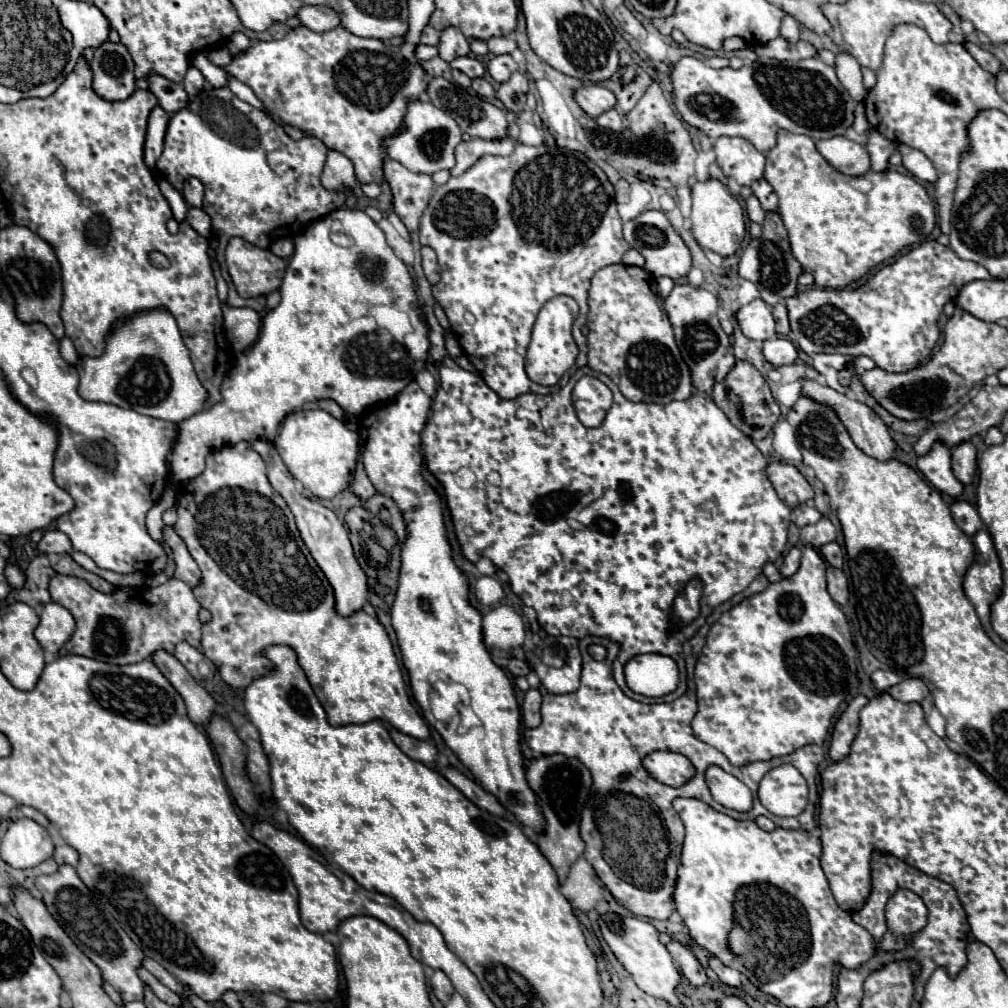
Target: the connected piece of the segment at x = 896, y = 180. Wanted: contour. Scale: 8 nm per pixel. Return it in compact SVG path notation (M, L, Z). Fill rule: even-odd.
M788 131L778 133L778 145L766 153L764 179L774 187L780 197L778 213L788 231L794 257L802 263L806 273L812 273L818 287L844 289L850 283L862 279L870 269L888 261L902 249L924 241L936 225L934 203L926 189L910 175L898 171L868 171L858 178L842 175L824 161L816 151L816 145L806 135L794 135Z

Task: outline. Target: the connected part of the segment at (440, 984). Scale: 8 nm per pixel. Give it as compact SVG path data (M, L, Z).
M434 971L432 979L430 979L430 987L434 991L434 995L440 999L442 1005L446 1005L454 993L454 987L450 983L450 979L442 973L442 971Z

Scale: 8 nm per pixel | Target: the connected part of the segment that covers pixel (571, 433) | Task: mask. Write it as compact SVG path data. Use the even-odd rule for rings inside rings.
M444 357L442 367L440 367L440 387L438 393L434 397L432 403L432 411L430 411L430 419L426 423L426 429L422 433L422 453L426 457L428 469L430 473L434 473L434 477L442 483L446 499L448 499L448 507L452 513L452 521L454 521L454 529L456 529L456 537L462 545L462 553L466 555L466 559L470 559L472 563L476 563L480 557L488 557L498 569L504 569L504 573L510 579L510 587L512 591L524 601L526 607L532 607L538 615L538 623L540 627L548 633L548 635L568 635L568 637L576 637L576 639L584 639L586 635L596 635L596 637L606 637L610 641L616 641L620 645L620 653L614 661L614 679L620 685L620 689L640 701L640 703L670 703L674 699L678 699L680 695L684 695L686 691L686 667L684 667L684 657L682 657L682 643L700 629L700 625L704 623L704 617L720 603L728 601L732 595L744 591L754 577L758 577L762 573L762 567L766 561L776 561L784 547L786 547L786 533L788 533L788 525L790 525L790 511L786 507L786 503L776 495L776 491L772 489L772 483L766 475L766 467L768 467L768 459L758 451L758 447L752 443L750 437L746 437L742 431L738 431L728 417L714 405L712 399L694 393L692 397L684 399L684 401L670 401L666 405L656 405L656 403L632 403L628 401L620 389L602 373L594 373L590 367L580 367L568 381L566 387L562 387L558 393L548 395L546 397L546 409L540 409L540 413L544 417L548 417L548 421L542 423L544 429L536 429L536 425L528 419L520 421L516 417L518 407L524 407L531 411L538 410L538 395L534 393L526 393L518 396L512 401L504 401L500 399L486 383L480 375L470 373L462 367L458 367L450 357ZM584 375L594 375L600 381L604 381L608 385L608 389L614 395L614 403L608 409L606 419L594 427L588 429L584 427L574 411L572 405L572 389L576 385L576 381ZM460 469L470 469L476 477L472 487L460 487L458 485L458 471ZM496 471L500 475L500 483L494 485L488 481L488 475ZM690 579L700 579L702 581L702 615L700 619L696 619L690 629L682 629L682 631L672 631L668 629L668 621L670 621L670 611L672 611L672 601L674 597L684 589L686 581ZM640 653L660 653L666 657L672 657L678 663L680 669L680 683L678 689L670 695L664 697L644 697L638 695L634 691L628 689L626 681L624 681L624 665L628 663L628 659L632 655L640 655Z

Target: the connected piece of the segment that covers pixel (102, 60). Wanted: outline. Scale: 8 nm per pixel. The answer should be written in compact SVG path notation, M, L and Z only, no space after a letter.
M104 41L94 49L90 67L94 73L94 91L100 97L122 101L134 93L134 61L124 45Z

